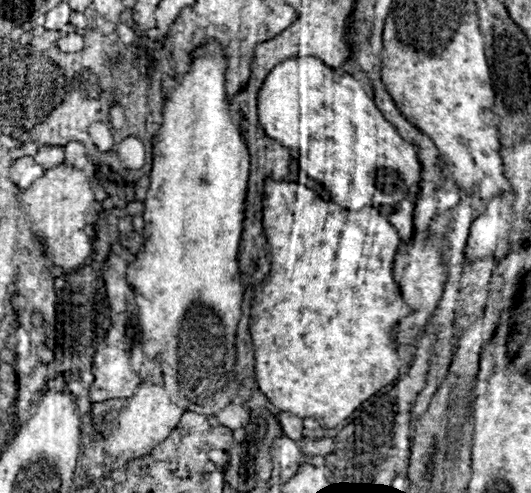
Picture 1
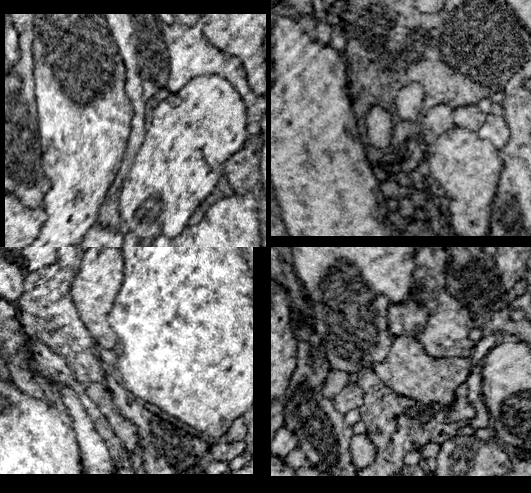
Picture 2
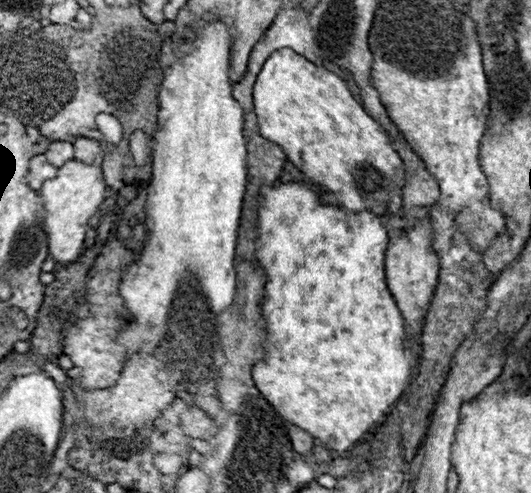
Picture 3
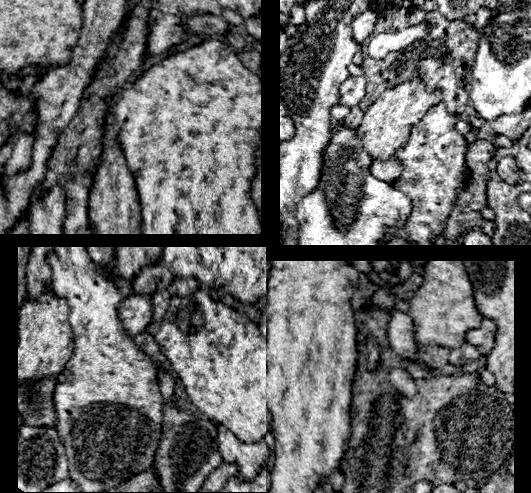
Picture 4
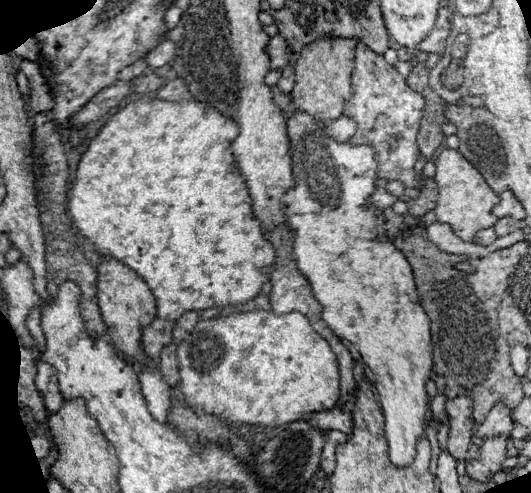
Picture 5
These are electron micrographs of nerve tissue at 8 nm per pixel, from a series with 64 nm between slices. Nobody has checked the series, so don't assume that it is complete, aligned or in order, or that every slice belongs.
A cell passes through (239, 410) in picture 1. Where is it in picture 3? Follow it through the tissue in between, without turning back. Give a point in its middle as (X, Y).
(210, 404)

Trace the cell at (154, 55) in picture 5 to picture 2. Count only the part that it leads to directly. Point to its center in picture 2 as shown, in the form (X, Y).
(280, 445)

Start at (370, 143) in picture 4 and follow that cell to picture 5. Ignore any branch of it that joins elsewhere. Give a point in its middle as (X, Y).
(323, 73)

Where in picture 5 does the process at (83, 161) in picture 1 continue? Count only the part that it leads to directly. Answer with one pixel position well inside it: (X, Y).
(486, 236)

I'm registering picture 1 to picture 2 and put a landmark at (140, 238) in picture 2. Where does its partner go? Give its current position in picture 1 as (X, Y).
(394, 202)

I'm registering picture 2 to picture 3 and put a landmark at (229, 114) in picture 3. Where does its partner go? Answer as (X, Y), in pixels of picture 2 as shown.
(275, 101)

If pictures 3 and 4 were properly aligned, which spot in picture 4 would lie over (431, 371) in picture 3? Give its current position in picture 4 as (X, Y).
(99, 99)

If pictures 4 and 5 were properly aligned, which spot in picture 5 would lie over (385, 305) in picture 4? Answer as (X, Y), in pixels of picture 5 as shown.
(419, 222)

